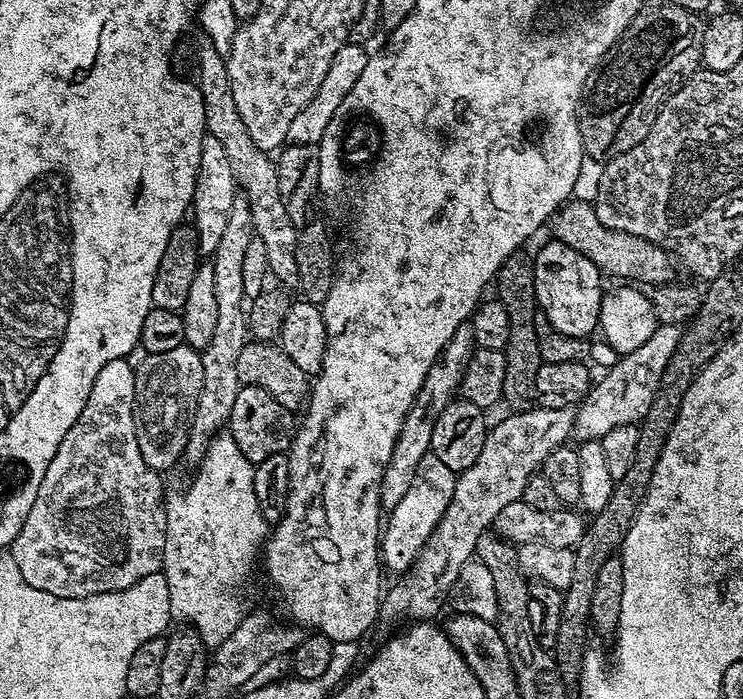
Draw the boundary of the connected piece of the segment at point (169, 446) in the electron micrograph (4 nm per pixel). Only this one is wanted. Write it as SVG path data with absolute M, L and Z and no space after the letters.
M187 343L178 346L178 350L166 350L162 354L147 354L143 357L141 364L135 365L136 377L134 378L134 398L136 399L136 437L138 438L138 450L142 450L142 458L146 462L146 466L150 466L156 472L161 474L167 473L167 468L172 468L179 462L180 456L185 455L188 447L188 432L192 429L192 419L196 413L198 406L198 398L202 394L202 362L200 361L201 353L195 348L188 347Z

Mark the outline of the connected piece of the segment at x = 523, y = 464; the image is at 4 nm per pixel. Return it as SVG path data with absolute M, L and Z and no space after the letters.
M534 406L525 412L509 411L507 415L489 427L478 462L457 475L454 498L450 498L442 522L438 522L434 534L430 534L416 561L389 592L387 589L383 593L385 621L432 622L437 619L440 607L449 599L454 578L458 578L464 563L475 557L478 538L495 525L498 514L502 514L510 502L523 497L526 482L543 469L546 458L550 458L554 450L569 443L576 426L575 407Z

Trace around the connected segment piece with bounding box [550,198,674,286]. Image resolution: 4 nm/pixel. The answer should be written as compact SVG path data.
M576 198L565 204L551 221L551 228L551 235L555 239L578 250L578 254L586 254L586 258L590 258L590 262L594 262L594 266L598 266L605 277L617 276L620 279L617 281L635 282L640 286L666 284L673 279L674 260L669 253L657 244L651 244L649 240L602 226L602 222L598 222L595 207L589 201L587 204L586 201Z

